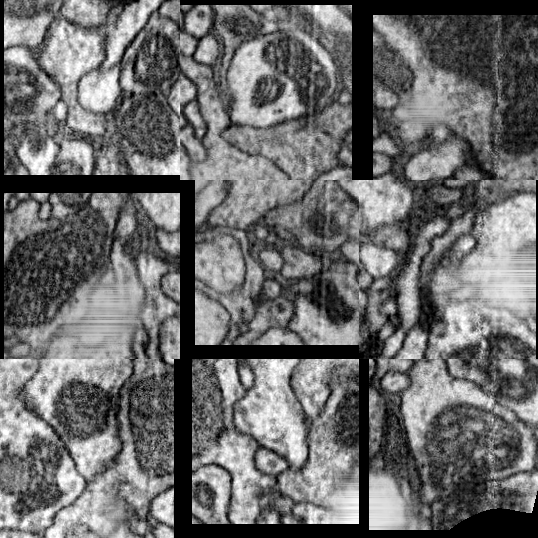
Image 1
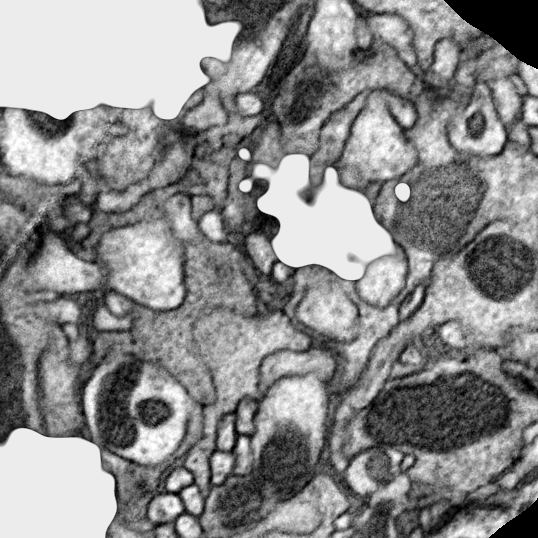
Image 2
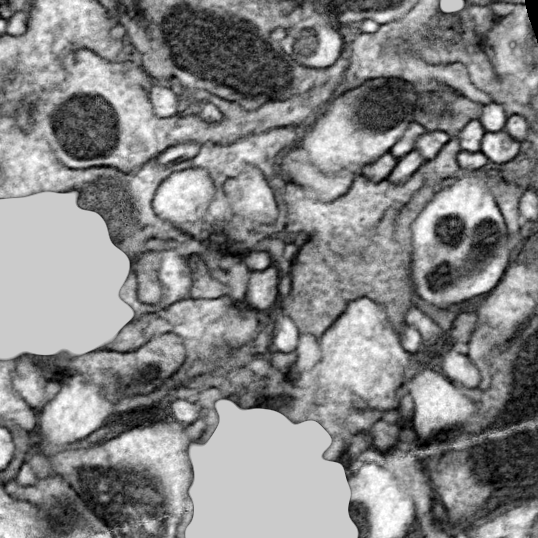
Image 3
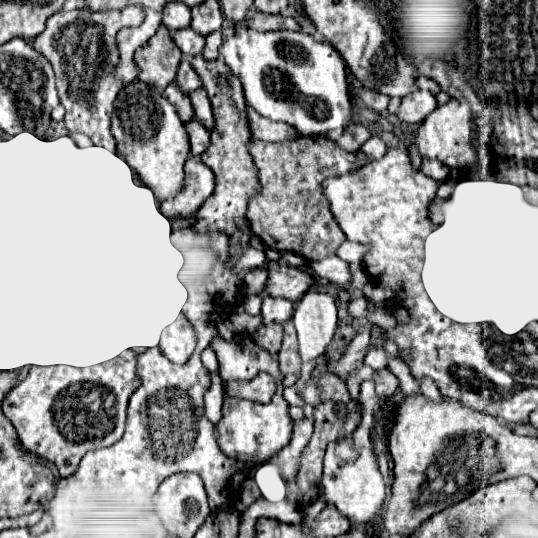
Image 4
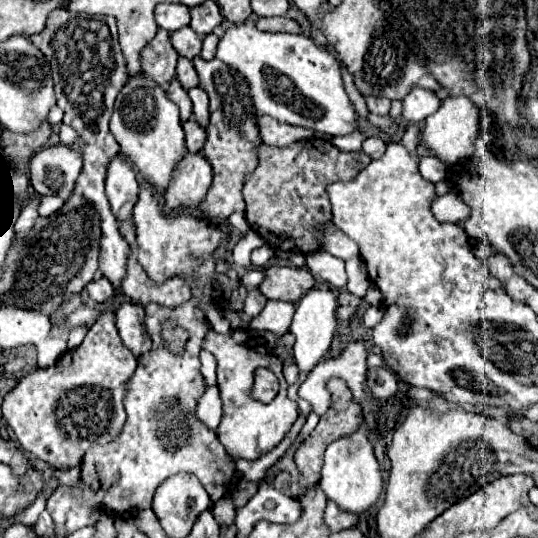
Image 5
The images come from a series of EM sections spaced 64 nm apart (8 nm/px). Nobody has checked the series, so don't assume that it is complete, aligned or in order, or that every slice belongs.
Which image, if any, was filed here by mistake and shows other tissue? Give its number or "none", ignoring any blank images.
none

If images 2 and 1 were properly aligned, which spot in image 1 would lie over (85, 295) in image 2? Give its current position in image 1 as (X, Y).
(414, 151)

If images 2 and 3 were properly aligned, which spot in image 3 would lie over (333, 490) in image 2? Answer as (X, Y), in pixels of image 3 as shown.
(356, 56)

